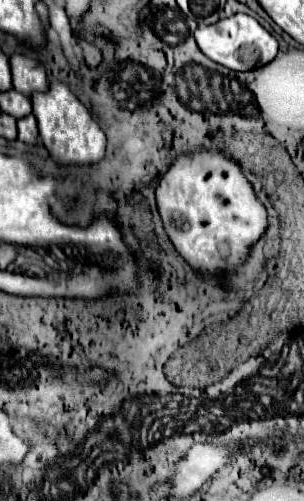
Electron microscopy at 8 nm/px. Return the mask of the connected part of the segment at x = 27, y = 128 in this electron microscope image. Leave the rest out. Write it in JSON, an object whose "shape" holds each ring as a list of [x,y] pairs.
{"shape":[[[33,114],[29,116],[23,116],[17,120],[17,128],[19,128],[19,140],[23,142],[29,142],[29,144],[35,144],[37,142],[37,120]]]}

